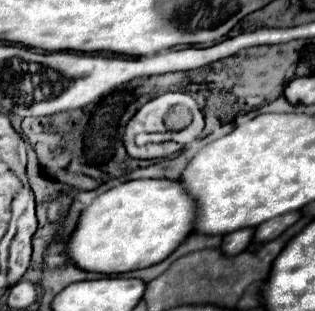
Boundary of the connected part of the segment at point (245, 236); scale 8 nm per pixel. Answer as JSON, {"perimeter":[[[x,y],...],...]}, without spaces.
{"perimeter":[[[236,230],[236,234],[226,234],[226,236],[224,236],[222,250],[224,250],[226,254],[236,256],[236,254],[244,252],[244,250],[250,246],[252,238],[254,238],[254,230]]]}

